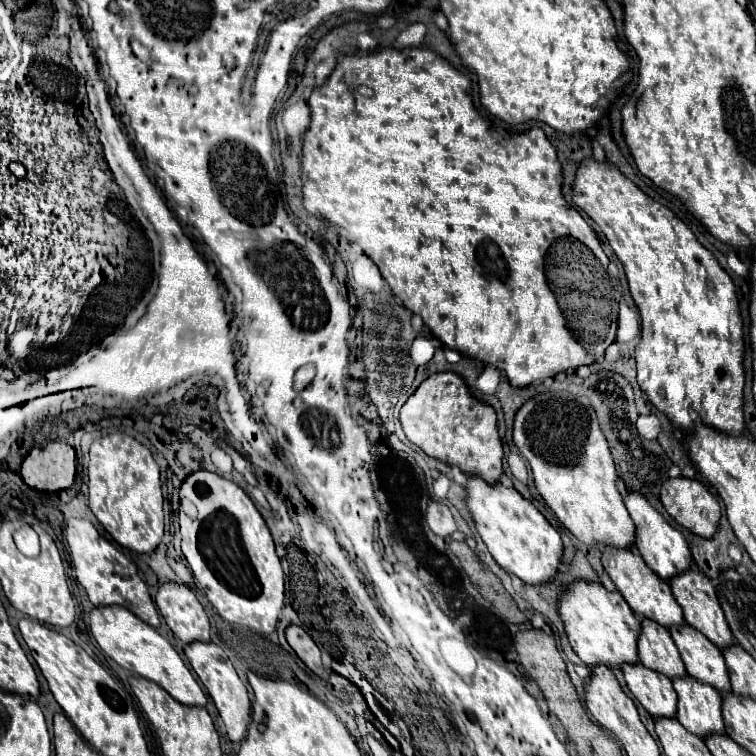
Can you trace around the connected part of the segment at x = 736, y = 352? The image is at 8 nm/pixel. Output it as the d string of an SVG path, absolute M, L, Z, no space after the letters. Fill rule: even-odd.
M588 157L578 165L572 185L572 203L598 223L612 251L624 265L630 295L642 319L642 339L636 347L636 363L638 385L646 393L648 401L664 411L676 429L688 431L694 421L700 419L714 429L740 435L744 431L744 337L730 275L720 267L716 257L698 243L682 219L678 219L662 203L648 197L610 161L596 161L594 157Z

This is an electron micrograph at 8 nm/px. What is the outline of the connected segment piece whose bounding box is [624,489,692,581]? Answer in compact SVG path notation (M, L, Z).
M626 489L624 493L624 505L636 525L636 547L642 555L642 559L646 561L646 565L656 571L664 581L670 581L674 575L690 569L690 549L686 539L682 537L680 531L676 531L650 503L642 493L636 493L632 489Z

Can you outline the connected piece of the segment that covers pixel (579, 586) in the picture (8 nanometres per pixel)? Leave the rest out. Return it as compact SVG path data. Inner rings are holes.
M572 581L560 595L558 603L558 613L564 621L568 641L586 665L604 663L608 667L620 667L622 663L638 663L636 639L640 621L620 593L610 593L602 583Z

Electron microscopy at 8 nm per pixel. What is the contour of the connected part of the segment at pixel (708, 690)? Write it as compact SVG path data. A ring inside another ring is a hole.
M690 675L674 677L674 691L678 693L676 719L694 735L706 737L710 733L724 733L722 723L722 695L712 685Z

